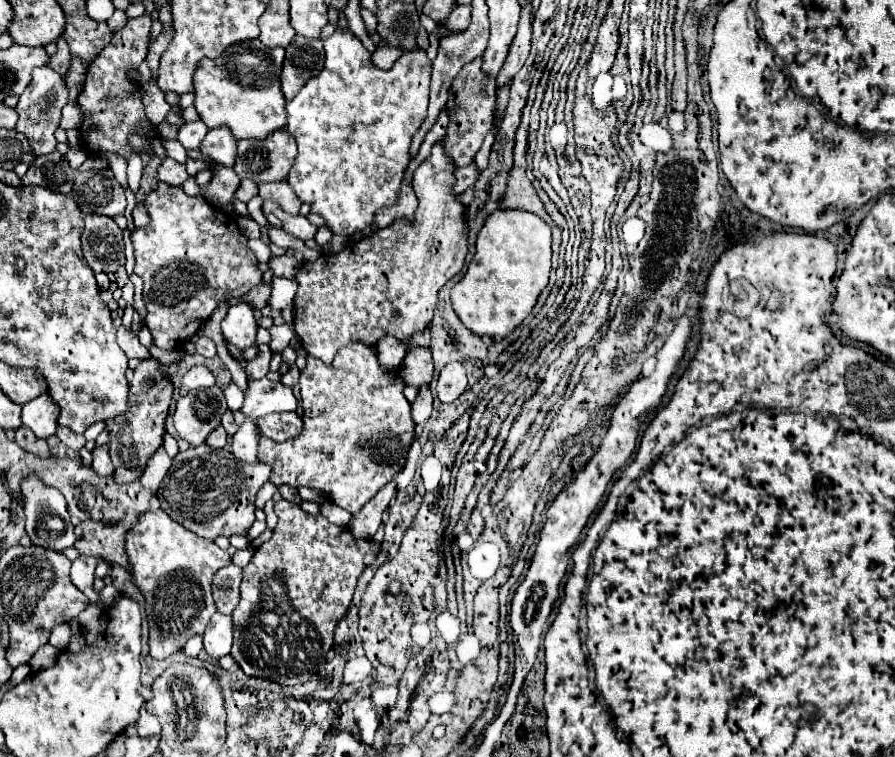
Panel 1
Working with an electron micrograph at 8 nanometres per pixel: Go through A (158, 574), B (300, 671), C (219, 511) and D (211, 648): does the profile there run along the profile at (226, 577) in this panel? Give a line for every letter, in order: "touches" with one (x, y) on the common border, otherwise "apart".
A: touches (211, 585)
B: touches (239, 592)
C: apart
D: touches (223, 613)

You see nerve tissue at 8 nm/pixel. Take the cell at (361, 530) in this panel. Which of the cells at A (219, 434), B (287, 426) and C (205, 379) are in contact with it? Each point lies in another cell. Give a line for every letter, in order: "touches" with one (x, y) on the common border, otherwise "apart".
A: apart
B: apart
C: apart

